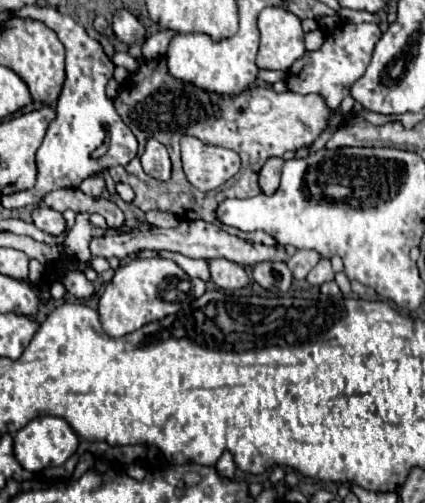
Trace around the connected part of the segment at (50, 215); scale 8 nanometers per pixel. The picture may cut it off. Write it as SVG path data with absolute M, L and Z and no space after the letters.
M47 206L33 210L33 222L39 230L43 230L51 236L61 236L67 232L67 222L65 222L63 214L53 208L47 208Z

